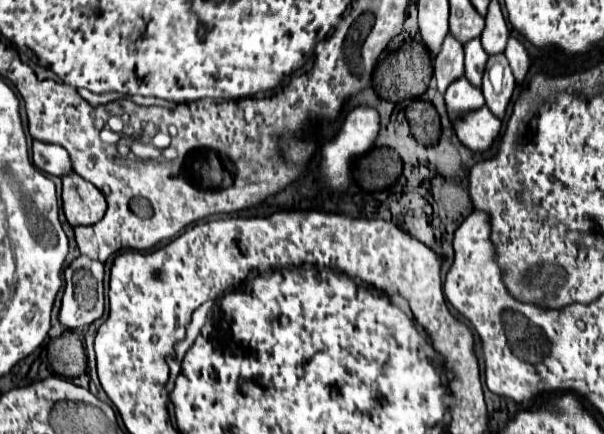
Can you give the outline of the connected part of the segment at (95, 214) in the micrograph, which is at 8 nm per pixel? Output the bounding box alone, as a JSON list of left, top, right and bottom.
[61,172,107,226]

